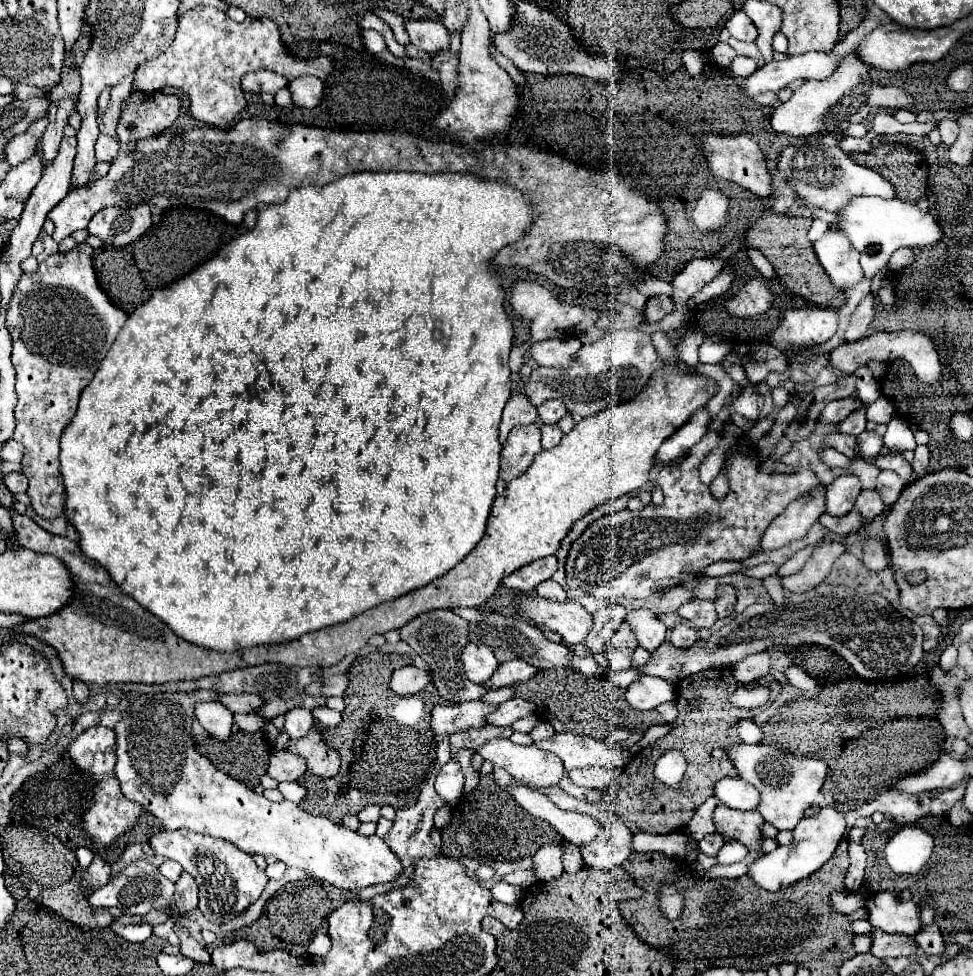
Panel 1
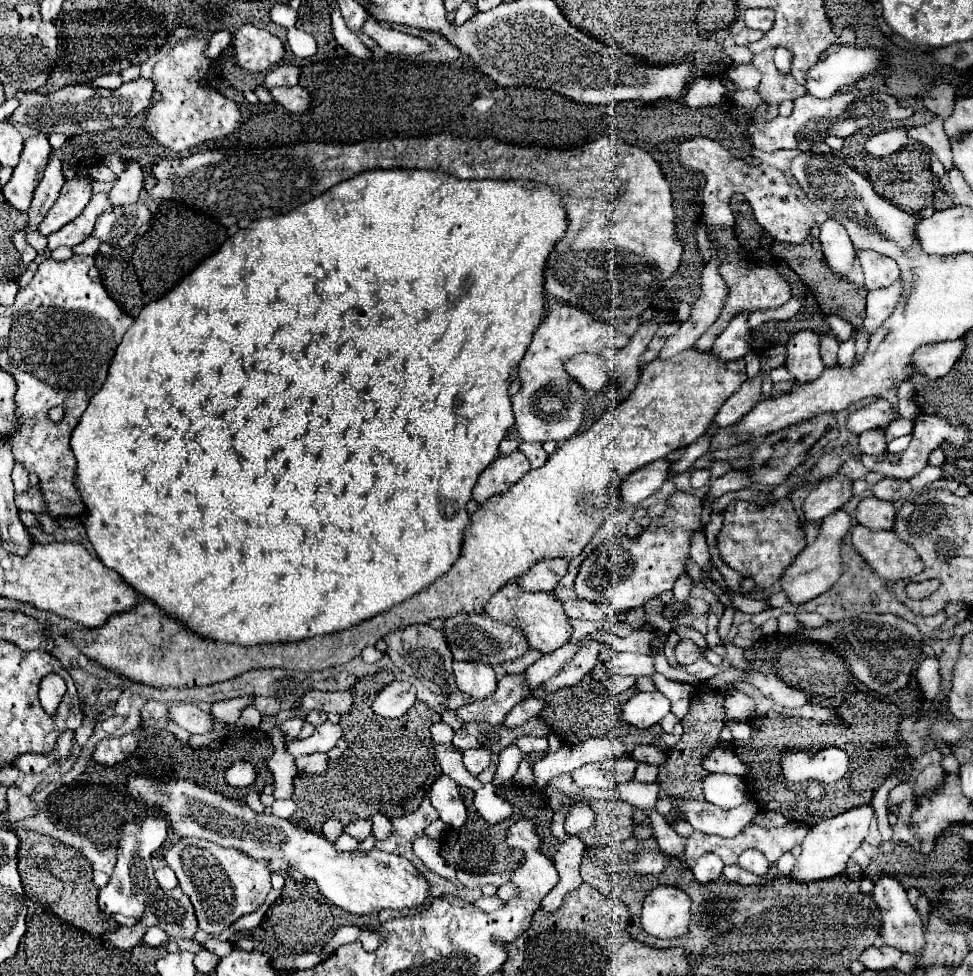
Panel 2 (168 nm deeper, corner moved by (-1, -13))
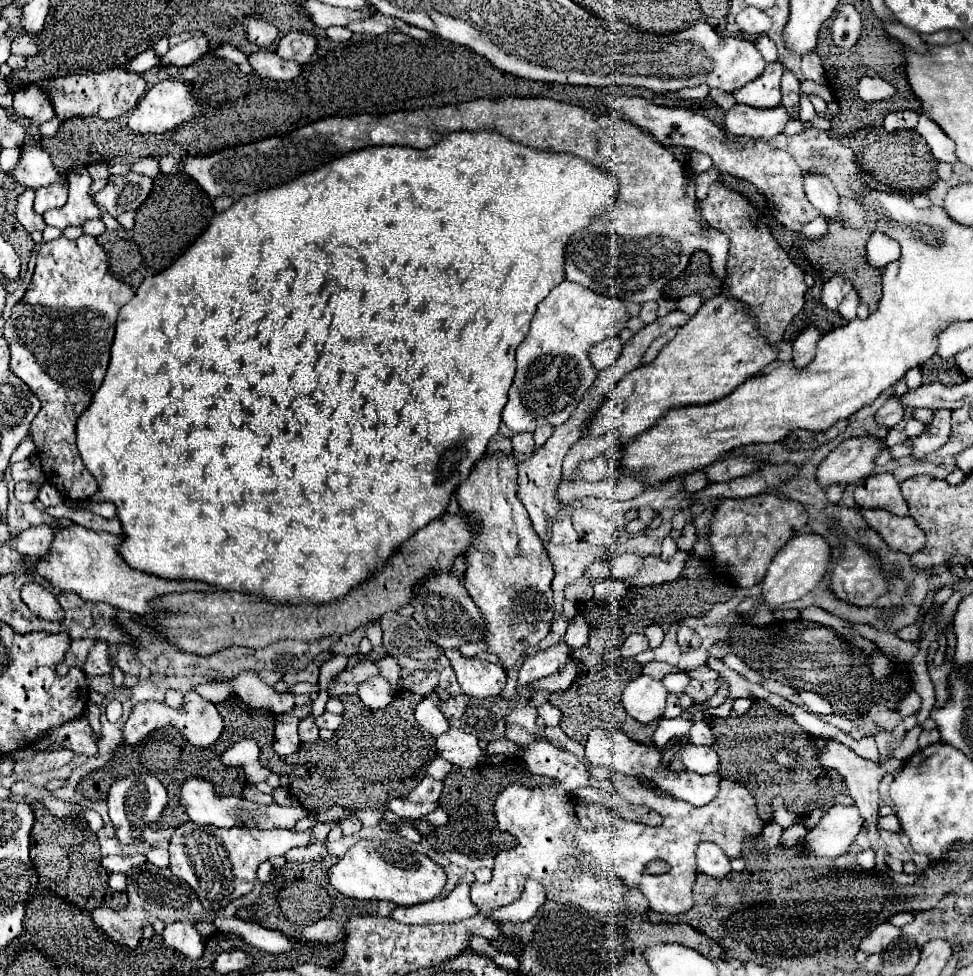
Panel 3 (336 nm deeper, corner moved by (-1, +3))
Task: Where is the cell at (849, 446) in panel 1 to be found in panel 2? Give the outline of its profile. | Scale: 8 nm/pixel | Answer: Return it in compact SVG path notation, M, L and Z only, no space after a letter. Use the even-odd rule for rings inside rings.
M918 416L916 428L912 432L910 446L900 454L900 464L890 464L884 456L860 456L862 464L870 472L878 472L882 476L892 476L898 480L910 480L916 476L926 464L928 454L948 438L950 424L938 416Z

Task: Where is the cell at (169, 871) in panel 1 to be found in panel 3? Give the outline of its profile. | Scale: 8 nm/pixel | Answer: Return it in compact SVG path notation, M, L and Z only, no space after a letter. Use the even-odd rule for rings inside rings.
M150 848L150 852L146 854L146 858L152 864L160 866L160 868L166 868L168 866L168 850L166 848Z

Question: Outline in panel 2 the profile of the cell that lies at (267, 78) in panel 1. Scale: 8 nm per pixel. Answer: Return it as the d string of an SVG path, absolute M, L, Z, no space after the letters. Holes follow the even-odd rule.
M288 64L288 66L278 66L278 68L272 68L266 78L264 78L264 88L266 90L272 90L276 86L296 86L298 84L298 76L300 76L300 70L298 66L294 64Z

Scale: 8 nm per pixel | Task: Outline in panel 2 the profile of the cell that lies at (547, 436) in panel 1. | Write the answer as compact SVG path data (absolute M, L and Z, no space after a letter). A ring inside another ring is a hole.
M522 442L520 450L528 456L532 468L540 468L548 460L548 452L542 448L540 442Z

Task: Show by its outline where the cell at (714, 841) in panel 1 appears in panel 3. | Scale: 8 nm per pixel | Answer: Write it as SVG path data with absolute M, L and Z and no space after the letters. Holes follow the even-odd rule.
M700 844L696 852L696 862L698 862L698 872L708 874L716 880L722 880L732 870L728 856L716 844Z

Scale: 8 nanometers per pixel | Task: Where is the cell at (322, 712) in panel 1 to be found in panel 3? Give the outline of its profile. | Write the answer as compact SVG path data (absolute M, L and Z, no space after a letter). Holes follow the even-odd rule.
M324 712L322 716L316 718L316 724L318 728L326 728L326 730L336 730L340 724L342 724L342 716L336 716L336 714L330 714L330 712Z

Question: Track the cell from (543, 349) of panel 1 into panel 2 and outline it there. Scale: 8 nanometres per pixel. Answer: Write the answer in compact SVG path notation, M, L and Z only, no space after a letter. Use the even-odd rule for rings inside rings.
M576 354L564 362L564 370L584 390L600 390L610 378L610 368L604 378L604 360L596 354Z

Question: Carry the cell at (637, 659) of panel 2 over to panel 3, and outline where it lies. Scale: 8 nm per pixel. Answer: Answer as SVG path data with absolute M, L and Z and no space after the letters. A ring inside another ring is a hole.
M630 634L620 650L622 650L622 656L626 656L626 658L636 656L636 654L648 650L648 638L644 634Z

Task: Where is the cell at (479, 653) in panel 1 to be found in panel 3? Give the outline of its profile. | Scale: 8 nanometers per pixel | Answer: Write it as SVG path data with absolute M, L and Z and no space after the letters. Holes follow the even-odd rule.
M446 650L446 656L456 672L462 692L476 698L498 696L506 686L506 670L500 664L490 664L478 658L466 658L458 650Z

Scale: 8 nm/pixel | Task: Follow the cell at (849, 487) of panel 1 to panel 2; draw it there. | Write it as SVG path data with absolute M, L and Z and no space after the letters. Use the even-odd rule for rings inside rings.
M840 508L838 512L832 512L830 516L826 516L822 520L818 538L812 544L808 544L804 548L804 552L800 552L800 556L796 556L796 560L792 562L792 566L788 568L788 572L784 572L784 576L780 580L782 590L788 594L792 604L808 602L808 600L824 594L826 590L832 588L832 584L838 582L838 578L842 574L840 546L842 546L846 534L850 532L850 528L852 528L852 520L850 520L850 514L844 508Z

